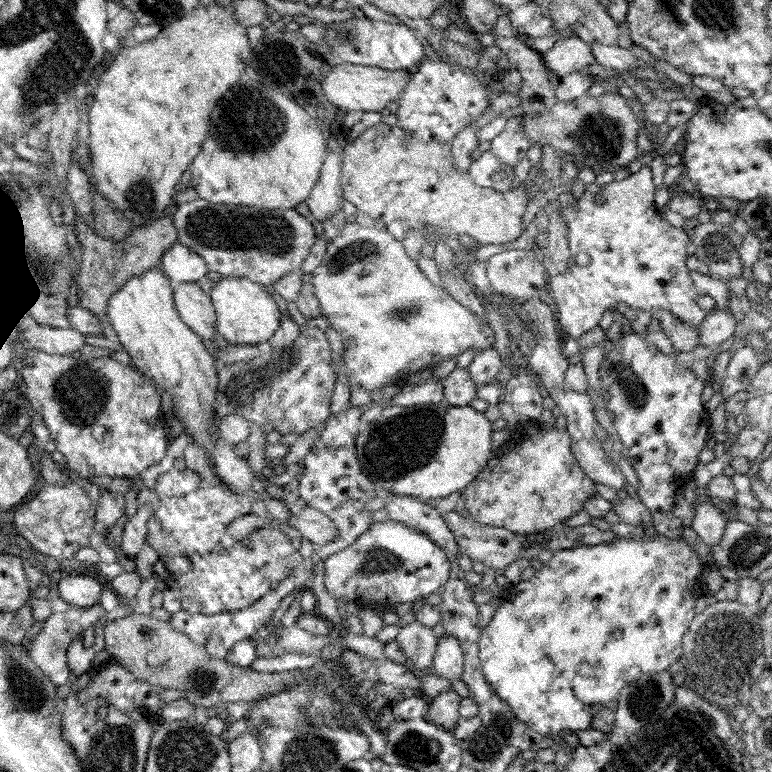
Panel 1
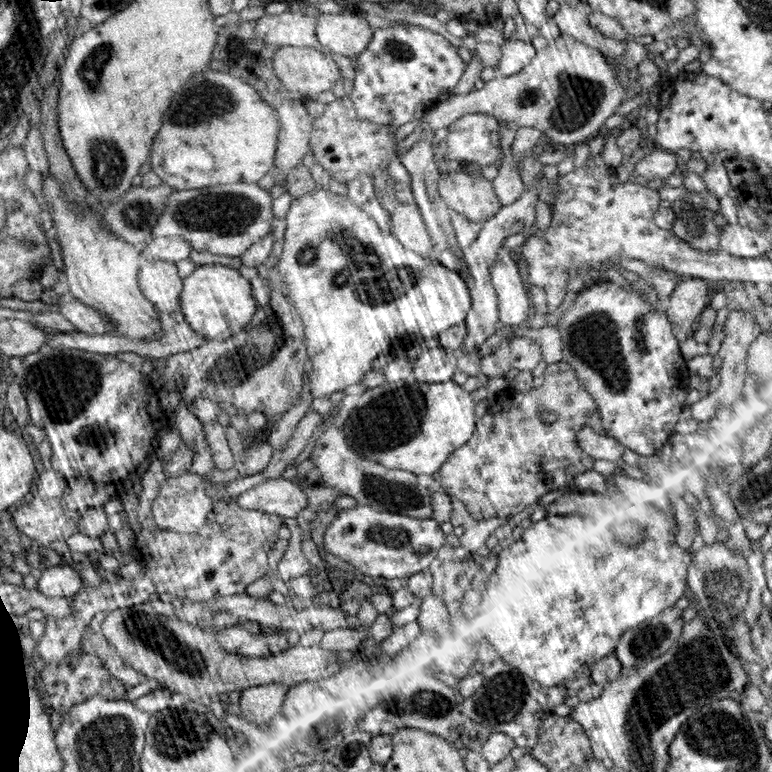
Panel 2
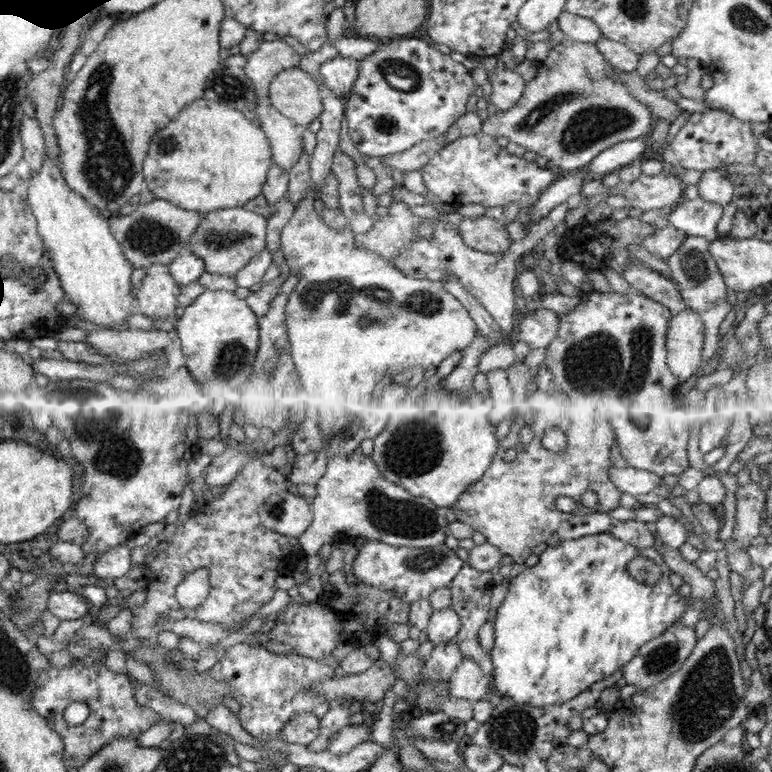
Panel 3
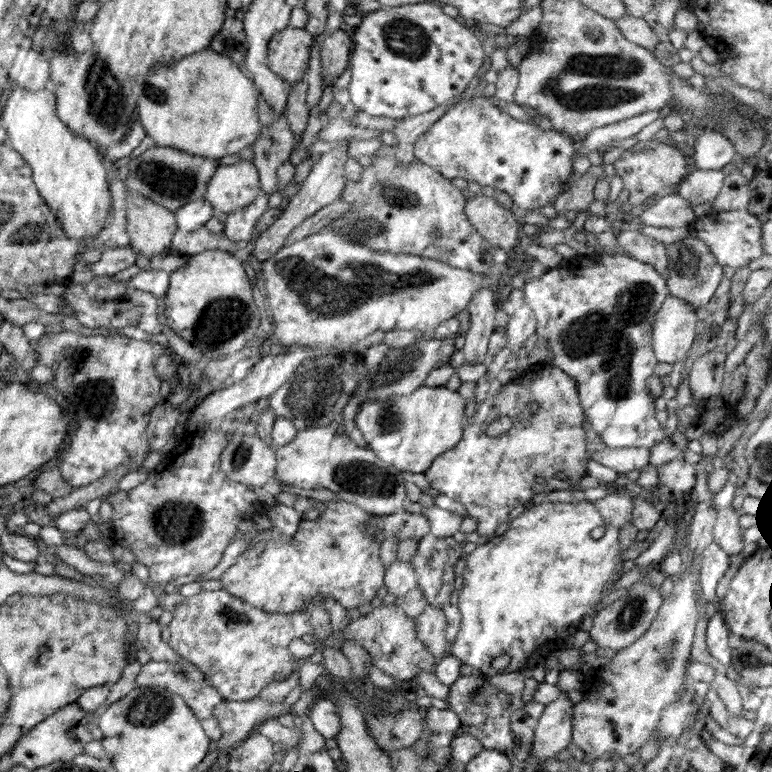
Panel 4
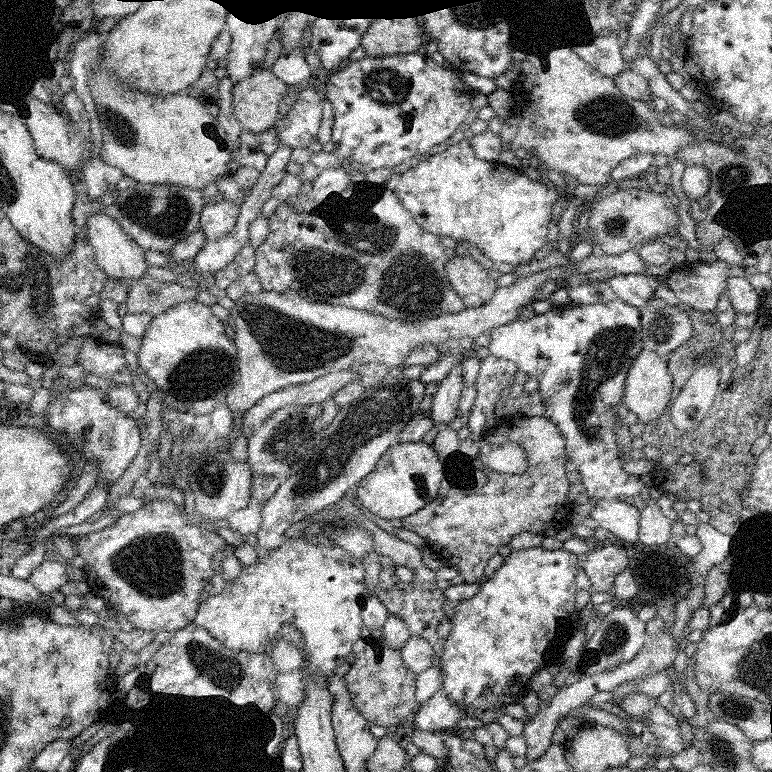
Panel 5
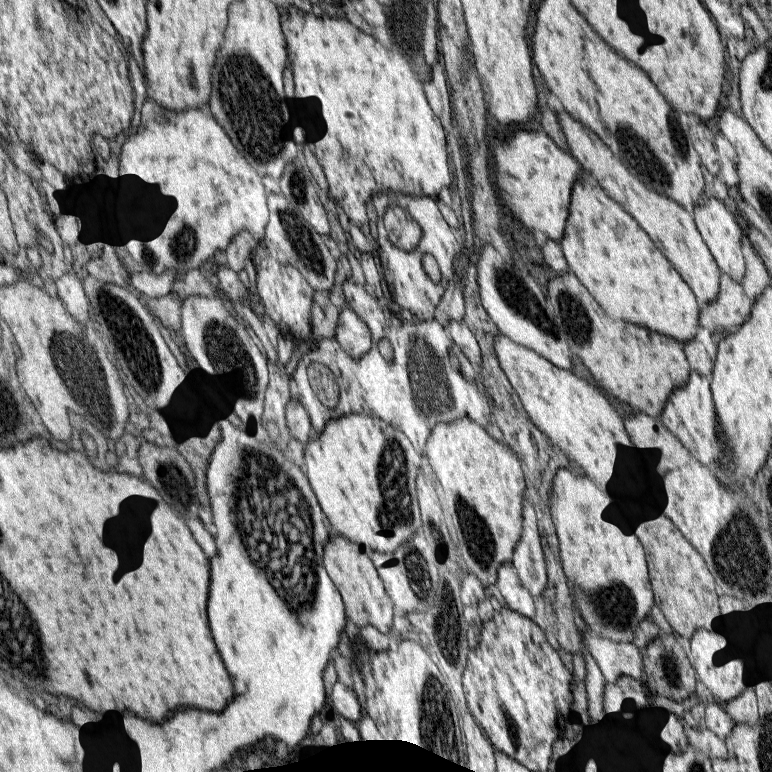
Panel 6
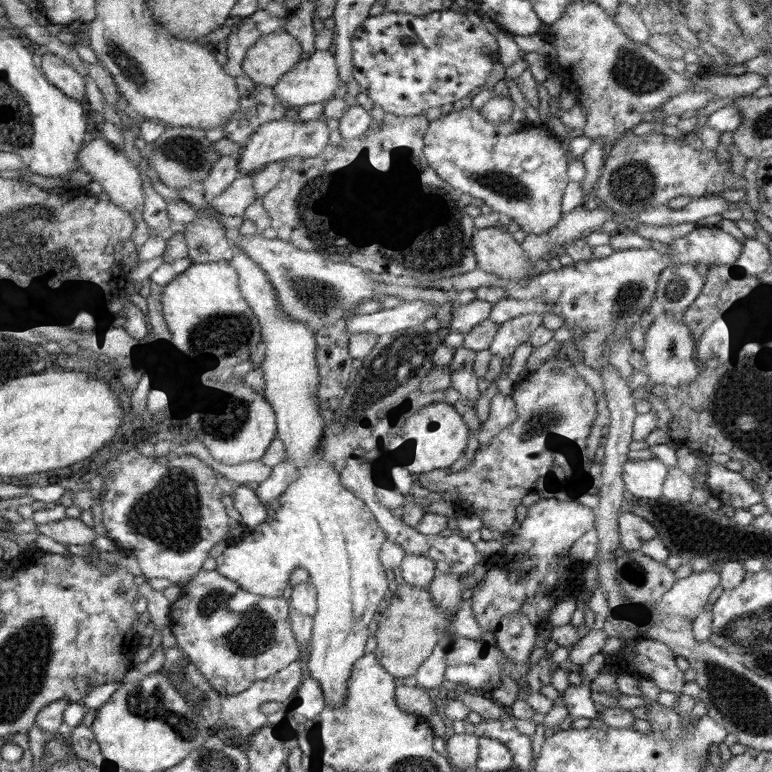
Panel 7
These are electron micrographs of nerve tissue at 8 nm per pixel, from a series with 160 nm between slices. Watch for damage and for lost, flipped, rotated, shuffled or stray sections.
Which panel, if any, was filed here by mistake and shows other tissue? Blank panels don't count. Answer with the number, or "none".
6

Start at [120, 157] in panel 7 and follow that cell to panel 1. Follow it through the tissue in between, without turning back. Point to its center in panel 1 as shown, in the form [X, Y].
[196, 309]

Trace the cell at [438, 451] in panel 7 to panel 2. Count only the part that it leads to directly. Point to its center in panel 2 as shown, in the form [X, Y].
[415, 426]

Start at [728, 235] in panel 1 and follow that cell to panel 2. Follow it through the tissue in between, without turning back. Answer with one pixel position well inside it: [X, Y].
[694, 224]

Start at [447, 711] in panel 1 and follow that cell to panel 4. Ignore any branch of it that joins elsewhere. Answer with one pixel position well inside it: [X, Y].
[432, 625]

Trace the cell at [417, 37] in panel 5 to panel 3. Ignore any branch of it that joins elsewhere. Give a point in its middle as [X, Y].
[388, 12]

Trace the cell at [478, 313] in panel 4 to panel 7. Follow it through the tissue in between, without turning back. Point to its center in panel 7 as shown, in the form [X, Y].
[464, 380]

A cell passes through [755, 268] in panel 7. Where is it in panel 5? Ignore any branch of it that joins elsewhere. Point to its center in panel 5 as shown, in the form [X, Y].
[744, 299]

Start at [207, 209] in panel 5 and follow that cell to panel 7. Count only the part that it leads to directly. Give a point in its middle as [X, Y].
[277, 140]

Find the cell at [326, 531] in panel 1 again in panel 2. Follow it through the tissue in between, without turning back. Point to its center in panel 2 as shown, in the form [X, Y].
[279, 496]

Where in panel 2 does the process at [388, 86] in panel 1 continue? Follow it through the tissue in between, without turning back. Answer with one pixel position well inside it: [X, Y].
[307, 71]

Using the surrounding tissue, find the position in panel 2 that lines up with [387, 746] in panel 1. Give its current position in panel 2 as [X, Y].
[397, 713]

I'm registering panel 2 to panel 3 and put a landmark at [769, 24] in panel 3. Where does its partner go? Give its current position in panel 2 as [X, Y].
[769, 1]

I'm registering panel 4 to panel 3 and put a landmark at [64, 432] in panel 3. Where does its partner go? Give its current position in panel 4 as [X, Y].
[37, 381]

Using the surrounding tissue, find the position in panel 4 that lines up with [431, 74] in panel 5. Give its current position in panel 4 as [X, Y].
[452, 27]

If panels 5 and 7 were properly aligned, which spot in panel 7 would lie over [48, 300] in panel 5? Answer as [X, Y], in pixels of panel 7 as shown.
[69, 253]

